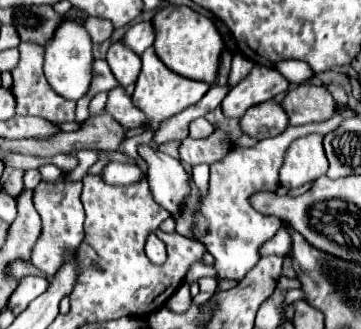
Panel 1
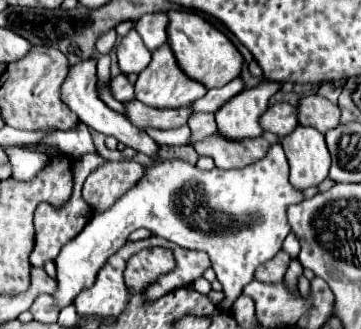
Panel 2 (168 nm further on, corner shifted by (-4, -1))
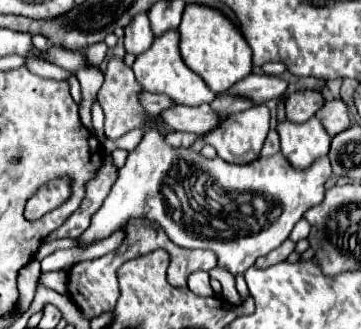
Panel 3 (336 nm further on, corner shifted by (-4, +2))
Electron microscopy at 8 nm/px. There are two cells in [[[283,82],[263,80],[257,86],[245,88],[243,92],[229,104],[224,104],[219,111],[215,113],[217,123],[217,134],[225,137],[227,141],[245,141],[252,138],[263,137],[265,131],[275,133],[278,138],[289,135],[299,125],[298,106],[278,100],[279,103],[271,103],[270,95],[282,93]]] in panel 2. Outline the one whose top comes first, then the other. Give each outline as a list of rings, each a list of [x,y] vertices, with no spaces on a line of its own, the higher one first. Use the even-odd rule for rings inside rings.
[[[263,80],[257,86],[245,88],[229,104],[215,113],[217,134],[227,141],[245,141],[263,137],[261,118],[272,100],[270,95],[282,93],[283,82]]]
[[[278,100],[279,103],[274,105],[270,103],[268,109],[261,118],[262,128],[265,131],[275,133],[278,138],[289,135],[299,125],[299,109],[298,106],[290,105],[290,103]]]

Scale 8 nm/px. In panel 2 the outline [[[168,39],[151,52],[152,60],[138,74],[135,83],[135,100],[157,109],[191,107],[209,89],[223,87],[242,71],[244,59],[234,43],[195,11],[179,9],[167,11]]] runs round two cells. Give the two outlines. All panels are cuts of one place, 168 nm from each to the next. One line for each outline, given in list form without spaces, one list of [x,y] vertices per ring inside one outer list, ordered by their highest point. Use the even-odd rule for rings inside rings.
[[[179,9],[167,11],[169,17],[167,43],[176,56],[177,63],[188,77],[202,83],[206,89],[219,88],[239,77],[244,59],[234,43],[195,11]]]
[[[167,42],[160,45],[151,54],[152,60],[150,60],[148,67],[137,73],[138,80],[134,85],[135,100],[142,101],[143,104],[157,109],[176,109],[191,107],[197,99],[206,95],[209,89],[206,89],[202,83],[188,77],[180,69],[176,56]]]

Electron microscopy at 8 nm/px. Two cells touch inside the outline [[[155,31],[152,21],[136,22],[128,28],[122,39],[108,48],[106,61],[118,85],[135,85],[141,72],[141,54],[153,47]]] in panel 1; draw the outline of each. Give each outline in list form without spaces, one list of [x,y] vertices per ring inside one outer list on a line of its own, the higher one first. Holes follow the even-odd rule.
[[[146,21],[136,22],[130,26],[119,43],[122,43],[123,47],[128,47],[130,51],[134,51],[135,54],[141,55],[147,48],[153,47],[154,40],[154,25],[152,21]]]
[[[116,41],[108,48],[105,60],[121,88],[126,88],[130,84],[135,85],[141,72],[141,55],[135,54]]]

